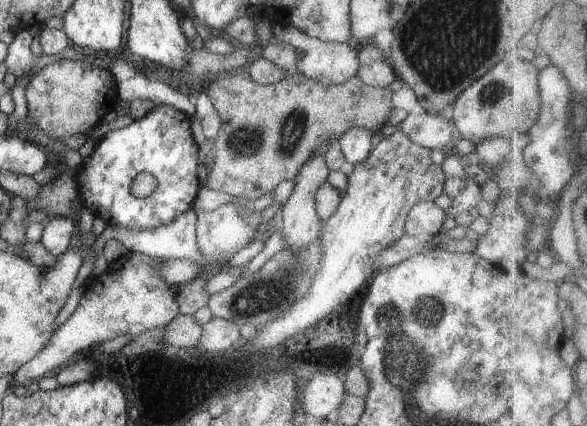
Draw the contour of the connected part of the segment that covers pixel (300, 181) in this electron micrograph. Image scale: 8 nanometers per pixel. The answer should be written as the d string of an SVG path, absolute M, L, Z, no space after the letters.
M331 145L323 147L320 151L314 152L314 156L308 158L308 162L302 166L302 170L298 172L298 176L295 179L294 191L290 194L290 198L285 200L285 204L282 206L283 219L279 224L280 232L284 237L284 248L281 250L298 250L298 248L304 248L304 246L310 246L310 243L320 238L320 232L318 232L321 225L321 219L318 217L315 206L315 197L318 188L327 182L329 174L328 166L326 166L323 152Z

